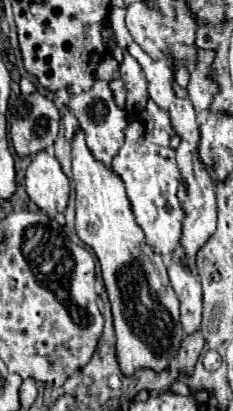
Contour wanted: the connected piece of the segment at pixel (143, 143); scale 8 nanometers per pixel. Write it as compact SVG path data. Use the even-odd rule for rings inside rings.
M148 101L140 117L130 121L124 133L126 133L126 143L120 147L118 155L114 157L112 169L118 173L118 177L126 185L126 193L128 193L136 223L144 231L146 245L150 245L154 253L170 255L180 243L182 219L184 219L184 211L176 197L176 189L182 177L176 169L174 149L168 147L170 137L174 135L170 117L154 101Z

